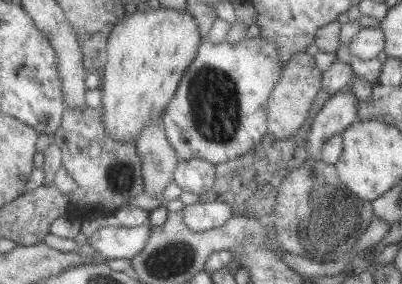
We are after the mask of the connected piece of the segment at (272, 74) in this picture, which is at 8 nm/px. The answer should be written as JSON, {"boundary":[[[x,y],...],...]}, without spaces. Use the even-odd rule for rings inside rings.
{"boundary":[[[259,36],[244,38],[235,45],[225,40],[223,43],[211,43],[207,39],[202,41],[197,48],[197,57],[185,71],[173,100],[162,116],[167,139],[176,151],[179,162],[198,158],[215,165],[221,164],[260,148],[269,139],[267,107],[284,69],[277,58],[279,53],[273,41]]]}

